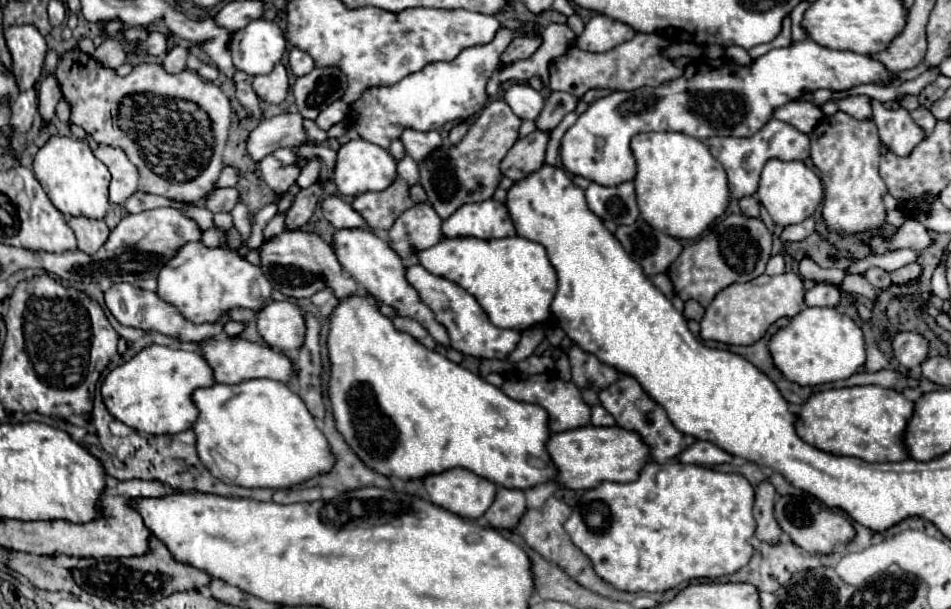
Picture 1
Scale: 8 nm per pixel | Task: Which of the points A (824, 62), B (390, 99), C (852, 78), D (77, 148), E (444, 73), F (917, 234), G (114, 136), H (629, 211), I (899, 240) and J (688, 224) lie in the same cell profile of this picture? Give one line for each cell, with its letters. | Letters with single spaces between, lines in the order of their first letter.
A C
B E
D
F I
G
H
J

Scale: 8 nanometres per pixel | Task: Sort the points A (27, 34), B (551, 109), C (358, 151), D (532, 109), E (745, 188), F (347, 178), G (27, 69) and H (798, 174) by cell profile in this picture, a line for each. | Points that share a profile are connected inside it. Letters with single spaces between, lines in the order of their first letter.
A G
B
C F
D
E
H

